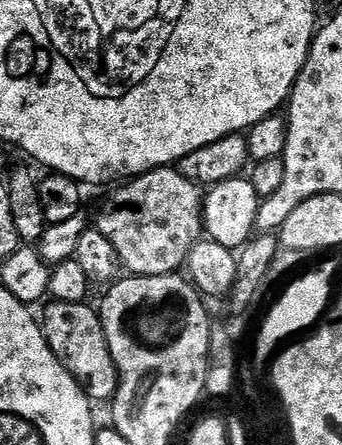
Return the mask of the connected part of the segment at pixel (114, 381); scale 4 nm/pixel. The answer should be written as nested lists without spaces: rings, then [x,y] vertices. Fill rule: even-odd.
[[[53,301],[42,316],[41,323],[45,330],[45,338],[52,353],[60,359],[61,365],[81,384],[81,388],[94,402],[112,400],[119,383],[117,368],[111,359],[109,344],[100,312],[88,302],[67,303]]]

